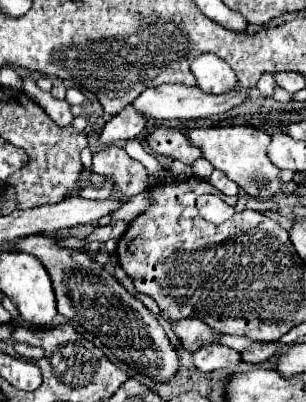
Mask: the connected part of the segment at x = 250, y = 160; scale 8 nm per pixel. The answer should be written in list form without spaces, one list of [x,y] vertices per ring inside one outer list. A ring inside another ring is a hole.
[[[211,127],[211,129],[189,129],[187,137],[199,145],[203,157],[215,167],[221,169],[229,179],[233,179],[241,191],[251,197],[271,197],[281,193],[283,181],[279,179],[281,169],[277,169],[269,157],[267,147],[271,143],[271,135],[255,129],[255,127]]]

